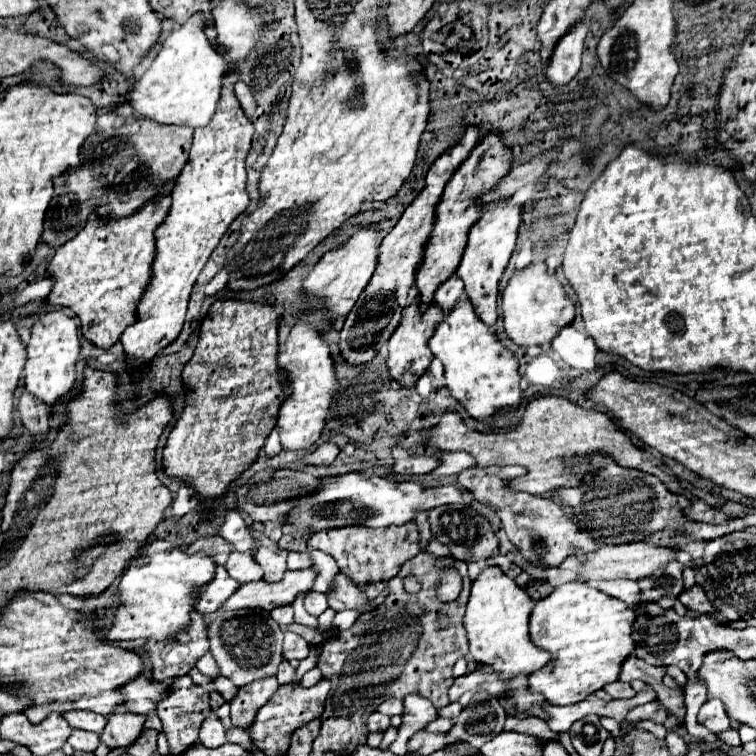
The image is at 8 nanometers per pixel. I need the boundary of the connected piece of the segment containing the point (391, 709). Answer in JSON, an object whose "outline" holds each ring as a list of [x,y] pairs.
{"outline":[[[386,699],[386,701],[378,707],[378,711],[392,717],[392,715],[400,715],[400,713],[402,713],[402,707],[404,707],[402,699]]]}

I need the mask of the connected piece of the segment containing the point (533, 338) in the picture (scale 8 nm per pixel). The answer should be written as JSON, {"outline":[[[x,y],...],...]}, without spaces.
{"outline":[[[534,263],[512,275],[502,293],[502,313],[506,335],[520,347],[550,345],[558,331],[570,325],[576,317],[574,303],[566,297],[564,287],[556,279],[556,275],[548,275],[546,263]]]}

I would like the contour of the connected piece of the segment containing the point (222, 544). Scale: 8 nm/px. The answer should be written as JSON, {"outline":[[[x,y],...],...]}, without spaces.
{"outline":[[[216,535],[216,537],[198,539],[198,541],[194,541],[192,545],[184,547],[184,551],[186,551],[186,553],[200,553],[200,551],[202,551],[202,553],[208,553],[216,563],[226,565],[226,559],[228,559],[230,551],[234,551],[234,549],[232,549],[230,543],[226,543],[220,535]]]}

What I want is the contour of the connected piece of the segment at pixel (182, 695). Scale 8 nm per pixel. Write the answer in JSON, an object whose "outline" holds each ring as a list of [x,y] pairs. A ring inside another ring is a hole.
{"outline":[[[188,675],[180,677],[174,681],[174,691],[162,699],[158,703],[158,717],[164,725],[164,735],[168,737],[170,743],[170,755],[182,755],[182,751],[186,751],[186,747],[192,747],[198,741],[198,731],[202,721],[208,717],[210,713],[210,693],[204,687],[198,687],[192,683],[192,687],[188,687],[192,683],[192,679]],[[188,687],[188,689],[184,689]]]}

